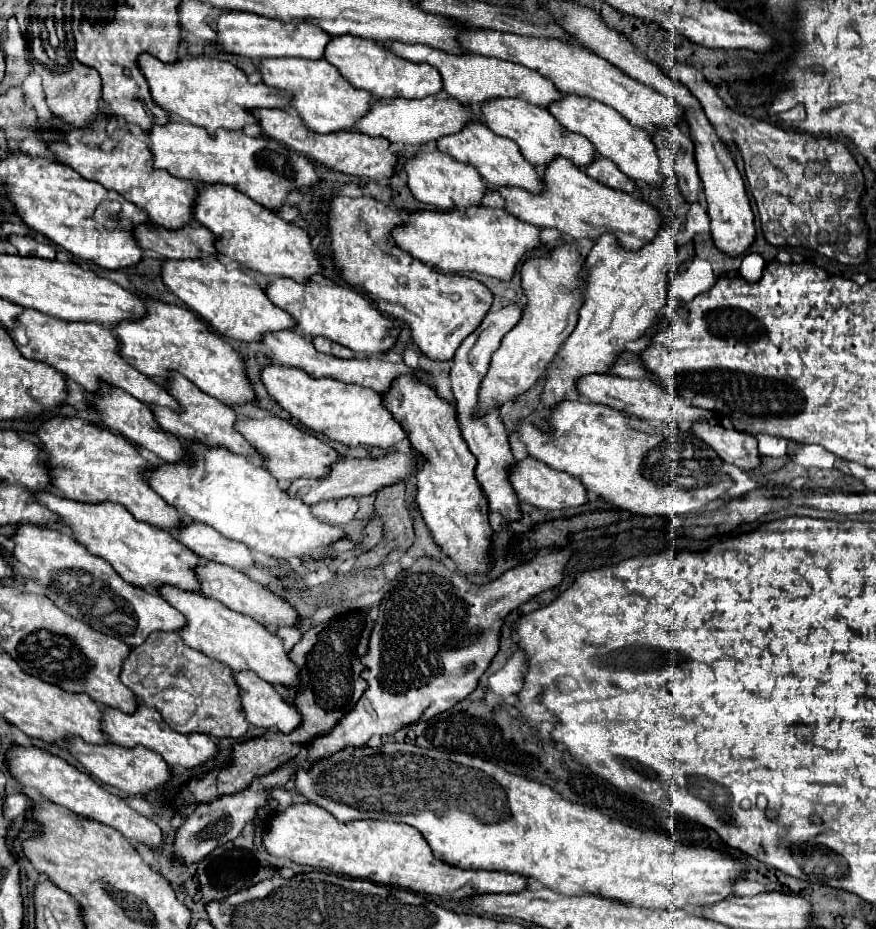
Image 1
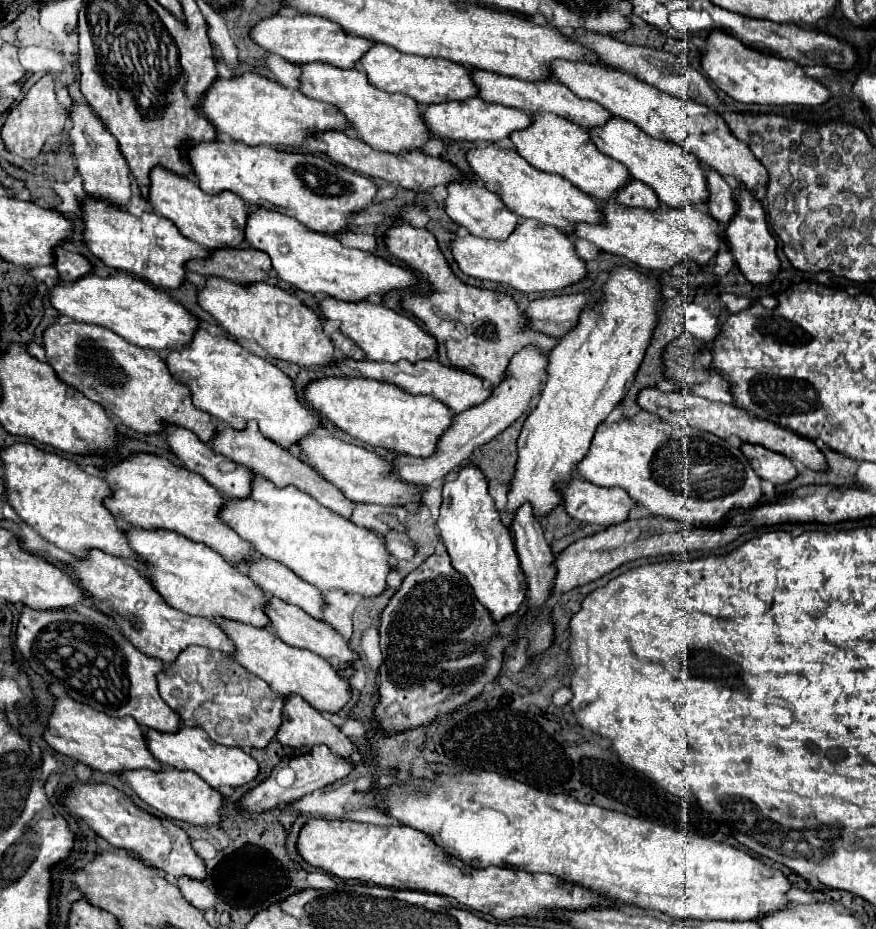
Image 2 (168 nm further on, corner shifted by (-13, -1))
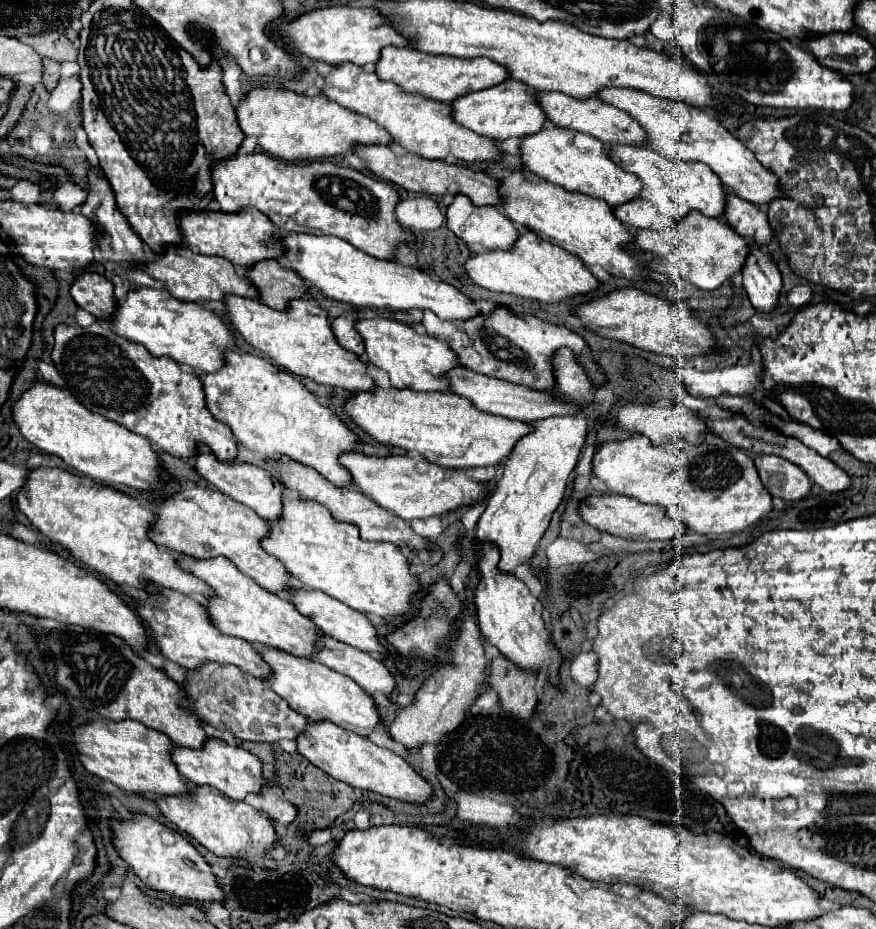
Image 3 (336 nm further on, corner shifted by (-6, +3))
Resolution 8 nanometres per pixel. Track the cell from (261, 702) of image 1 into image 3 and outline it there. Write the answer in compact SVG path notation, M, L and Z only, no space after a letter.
M307 720L307 728L295 738L297 752L305 756L311 764L319 766L337 780L343 780L355 788L379 792L389 798L399 798L407 802L425 802L433 796L431 786L395 752L373 744L355 732L339 728L323 720Z

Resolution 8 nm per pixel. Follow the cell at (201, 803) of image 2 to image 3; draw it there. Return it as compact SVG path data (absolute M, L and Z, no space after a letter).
M191 786L191 792L195 792L191 800L183 800L183 796L159 796L155 804L169 822L173 822L179 830L187 832L213 854L241 858L241 854L245 852L251 864L257 864L261 868L275 866L275 862L265 854L269 848L273 848L277 840L269 816L241 800L229 800L229 796L223 796L223 792L217 794L207 786Z

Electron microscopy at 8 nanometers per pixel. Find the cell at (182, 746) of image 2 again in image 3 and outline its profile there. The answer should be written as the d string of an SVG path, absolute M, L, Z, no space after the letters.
M207 738L203 742L203 748L183 748L183 746L173 746L171 750L171 760L175 760L175 766L179 768L179 774L187 778L191 784L207 784L223 792L225 796L233 800L243 800L247 794L257 794L263 784L263 774L261 774L261 760L253 756L251 752L231 746L223 740L217 738Z

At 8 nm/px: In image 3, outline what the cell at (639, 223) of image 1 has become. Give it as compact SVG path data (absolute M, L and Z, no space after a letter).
M689 212L681 222L663 232L651 232L643 228L635 230L631 244L627 244L627 252L637 256L653 254L655 258L647 262L653 272L665 274L673 280L681 278L703 290L715 290L727 278L731 278L733 272L739 272L743 268L747 246L749 242L739 236L725 220L703 216L701 212Z

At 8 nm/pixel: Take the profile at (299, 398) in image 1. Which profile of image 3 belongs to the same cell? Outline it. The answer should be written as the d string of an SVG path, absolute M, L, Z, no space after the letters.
M373 388L369 392L351 394L343 412L373 440L385 446L397 446L403 450L415 450L429 462L435 462L443 468L475 468L475 466L495 466L503 462L513 450L515 442L531 432L531 424L509 420L503 416L493 416L487 412L479 412L467 398L451 394L451 392L415 392L415 390L397 390L397 388Z

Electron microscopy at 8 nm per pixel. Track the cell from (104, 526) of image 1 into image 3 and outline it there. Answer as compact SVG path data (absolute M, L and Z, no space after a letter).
M173 552L173 554L179 568L189 570L213 590L213 594L205 598L203 606L207 606L207 616L219 630L223 630L229 636L237 636L247 642L267 644L295 656L303 656L303 658L311 656L313 644L319 638L321 630L315 628L315 624L309 618L301 616L291 602L255 584L255 580L241 574L235 568L235 564L231 564L231 560L223 556L217 556L211 560L195 560L193 556L183 556L179 552Z

